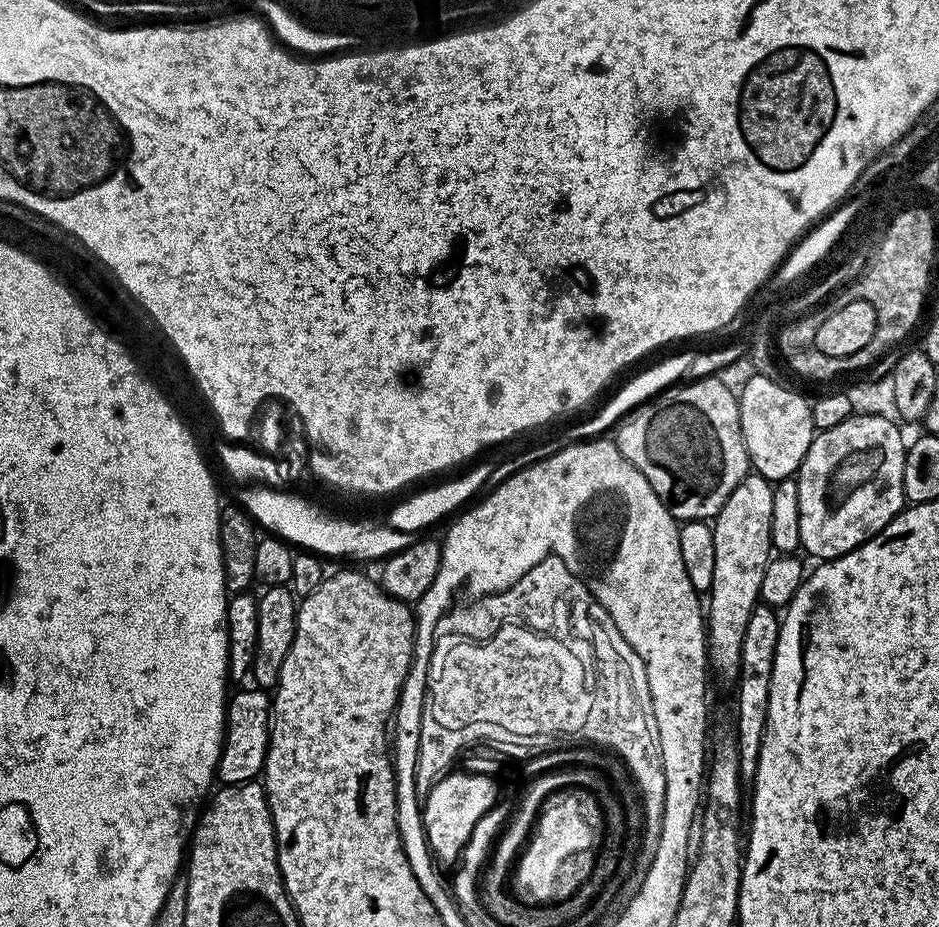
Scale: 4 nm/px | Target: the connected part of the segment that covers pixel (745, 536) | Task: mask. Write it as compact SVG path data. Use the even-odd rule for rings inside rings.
M749 474L726 498L722 510L714 517L711 525L714 538L714 578L712 588L706 593L706 639L708 642L708 662L713 673L720 676L739 677L742 658L742 634L746 634L746 622L760 600L762 574L774 549L770 538L770 509L774 506L773 485L765 476Z

